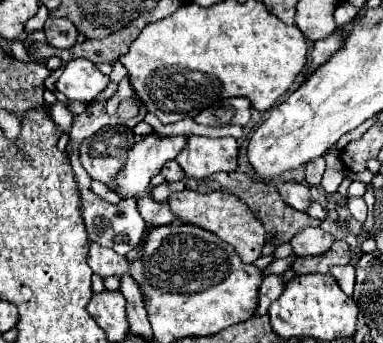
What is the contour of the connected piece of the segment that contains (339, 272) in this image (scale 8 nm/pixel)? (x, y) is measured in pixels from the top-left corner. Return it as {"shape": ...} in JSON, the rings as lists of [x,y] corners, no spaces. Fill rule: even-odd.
{"shape":[[[335,266],[331,270],[331,274],[335,276],[335,280],[339,282],[341,290],[347,294],[347,296],[353,296],[353,286],[355,286],[355,268],[353,266]]]}

